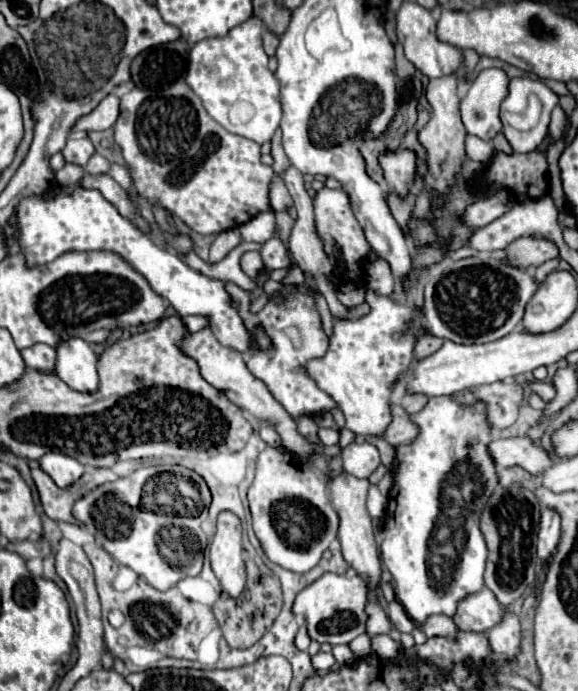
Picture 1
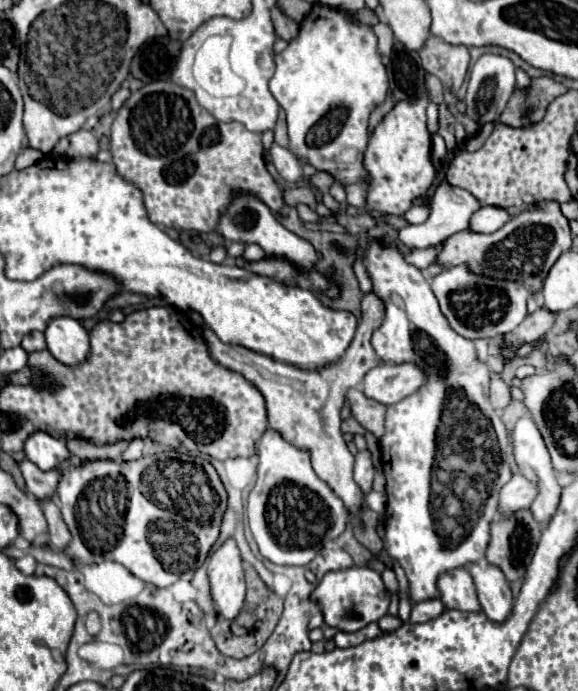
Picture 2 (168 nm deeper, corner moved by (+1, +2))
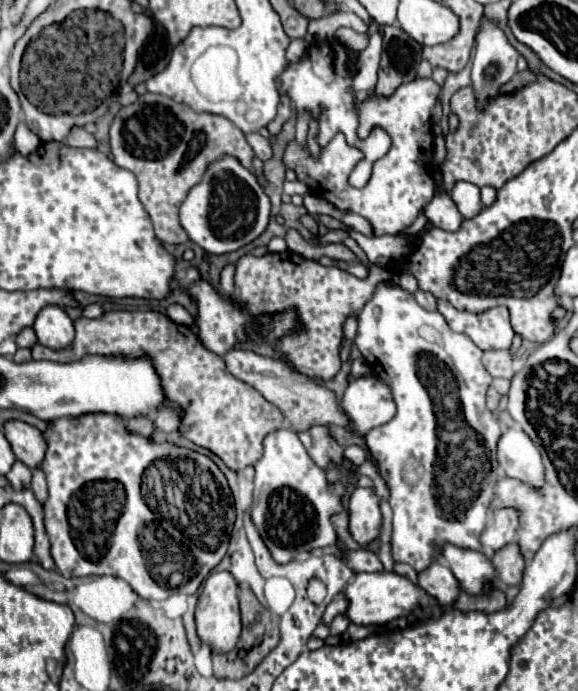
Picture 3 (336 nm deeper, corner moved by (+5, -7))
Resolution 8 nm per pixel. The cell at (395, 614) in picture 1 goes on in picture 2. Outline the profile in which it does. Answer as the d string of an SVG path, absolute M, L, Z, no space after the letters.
M386 569L384 573L382 573L382 581L384 581L384 587L388 589L388 593L390 595L398 595L398 581L396 581L396 575L394 575L394 571L392 569Z

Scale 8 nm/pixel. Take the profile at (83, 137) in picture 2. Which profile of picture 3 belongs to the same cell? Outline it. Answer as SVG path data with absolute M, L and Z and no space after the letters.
M74 126L70 134L66 136L66 144L72 144L74 148L96 148L96 140L90 132L86 132L80 126Z

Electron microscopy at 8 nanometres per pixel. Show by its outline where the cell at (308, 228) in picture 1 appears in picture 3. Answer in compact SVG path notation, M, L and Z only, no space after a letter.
M252 132L252 134L246 134L246 140L248 144L252 146L254 154L260 158L260 160L268 160L272 156L272 148L270 148L270 142L266 138L262 138L260 134Z

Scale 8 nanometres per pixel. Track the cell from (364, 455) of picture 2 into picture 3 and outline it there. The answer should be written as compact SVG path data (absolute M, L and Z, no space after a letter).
M356 488L350 496L350 532L352 538L366 548L372 540L380 538L382 528L382 512L380 498L372 490Z

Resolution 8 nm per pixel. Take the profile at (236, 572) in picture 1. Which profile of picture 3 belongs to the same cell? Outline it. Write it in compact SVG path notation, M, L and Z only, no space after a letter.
M212 572L204 582L204 590L196 606L196 632L202 644L212 652L230 652L240 638L240 610L238 610L238 584L228 572Z

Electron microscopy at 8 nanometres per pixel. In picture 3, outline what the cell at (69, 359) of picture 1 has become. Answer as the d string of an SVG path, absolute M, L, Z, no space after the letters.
M46 306L34 322L38 342L48 348L68 348L74 336L74 324L62 306Z

